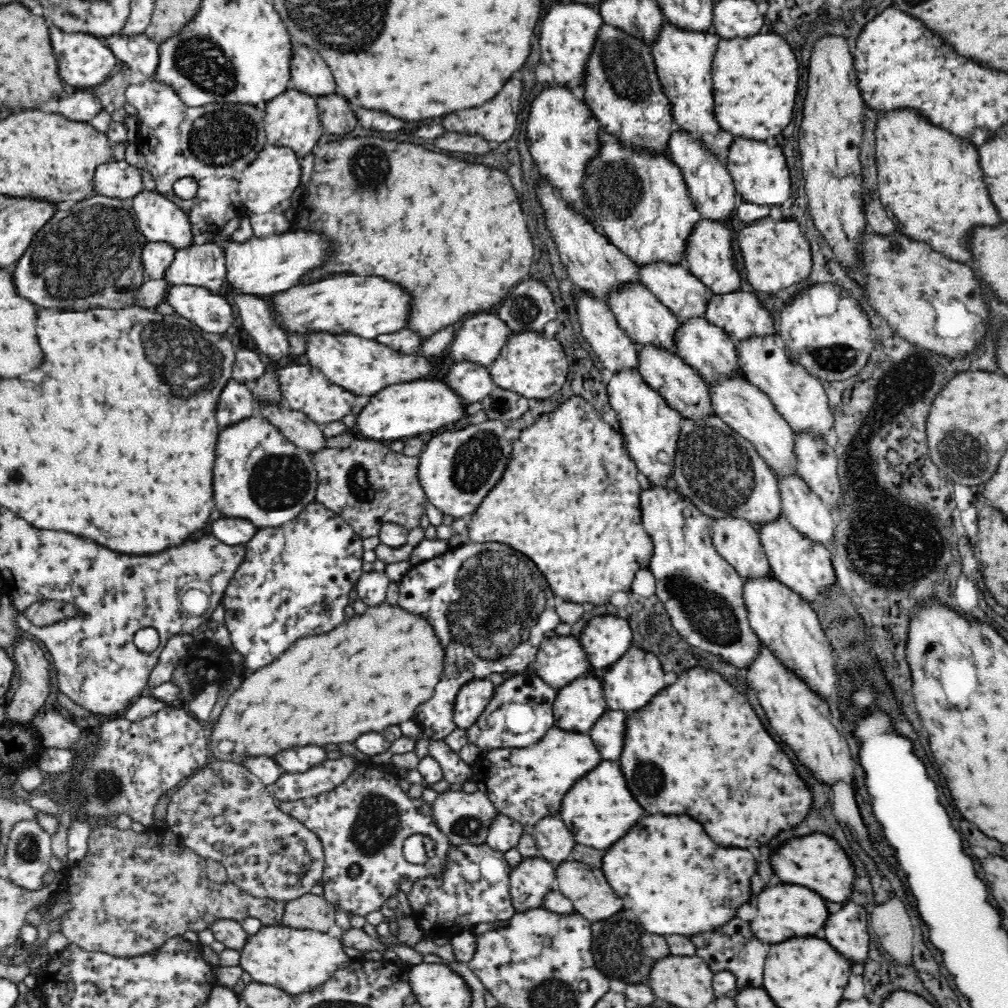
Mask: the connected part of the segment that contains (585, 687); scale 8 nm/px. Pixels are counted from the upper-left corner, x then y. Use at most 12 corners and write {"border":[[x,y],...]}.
{"border":[[596,677],[557,692],[555,726],[590,732],[606,712]]}

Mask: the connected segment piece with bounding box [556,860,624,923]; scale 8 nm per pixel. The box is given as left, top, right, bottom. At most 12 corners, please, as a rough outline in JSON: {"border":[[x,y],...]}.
{"border":[[576,861],[557,868],[557,890],[584,919],[624,910],[604,872]]}

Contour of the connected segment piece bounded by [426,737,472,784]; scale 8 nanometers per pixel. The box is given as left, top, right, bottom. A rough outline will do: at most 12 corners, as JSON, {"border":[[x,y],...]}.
{"border":[[444,739],[428,741],[428,755],[436,759],[444,778],[464,783],[472,768]]}

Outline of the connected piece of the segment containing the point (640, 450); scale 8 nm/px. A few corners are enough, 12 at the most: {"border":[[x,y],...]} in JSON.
{"border":[[636,366],[606,388],[642,476],[662,482],[683,414]]}

